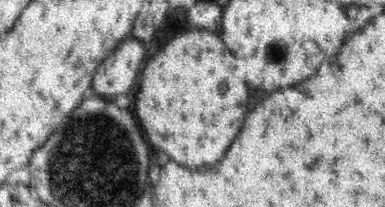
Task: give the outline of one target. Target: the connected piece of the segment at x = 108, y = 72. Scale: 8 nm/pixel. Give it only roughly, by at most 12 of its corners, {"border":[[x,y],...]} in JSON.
{"border":[[128,35],[97,67],[90,94],[127,94],[146,43]]}

